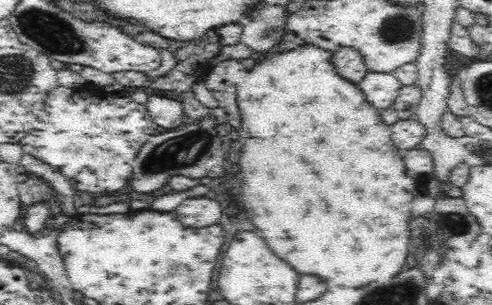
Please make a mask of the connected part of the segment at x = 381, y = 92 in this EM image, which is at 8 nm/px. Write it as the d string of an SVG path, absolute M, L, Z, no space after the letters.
M366 71L362 80L354 83L370 106L376 110L388 109L400 88L400 83L390 73Z

